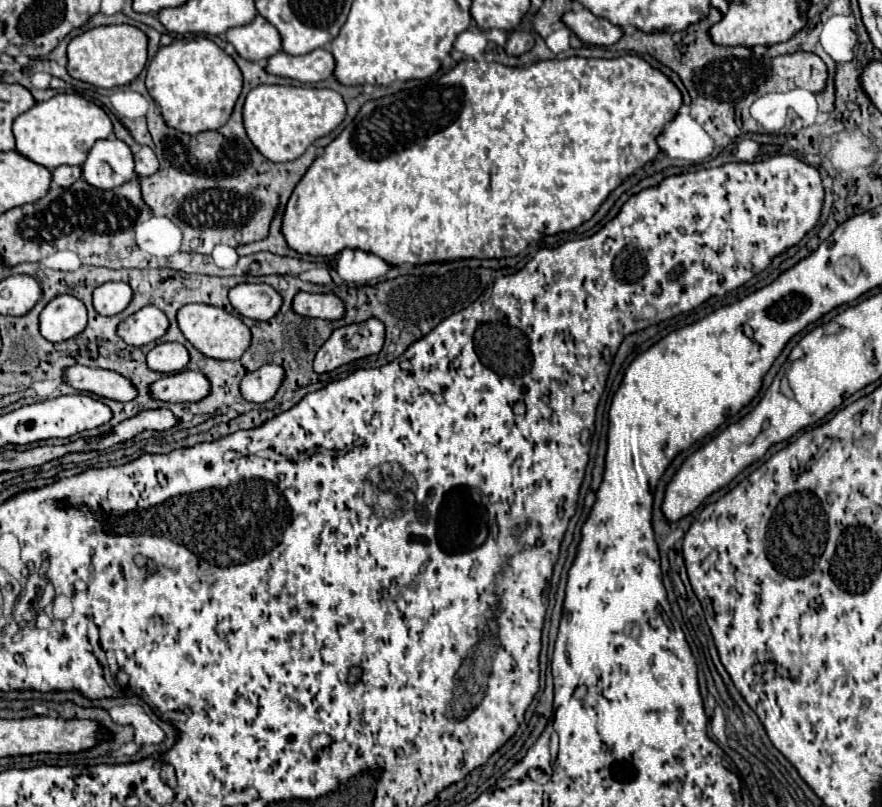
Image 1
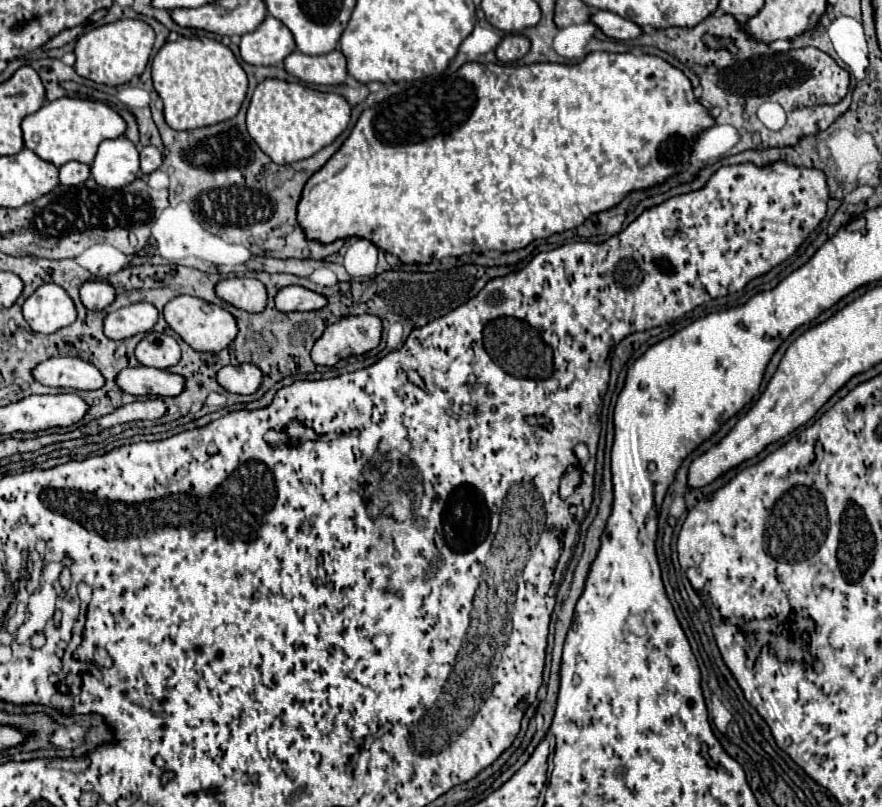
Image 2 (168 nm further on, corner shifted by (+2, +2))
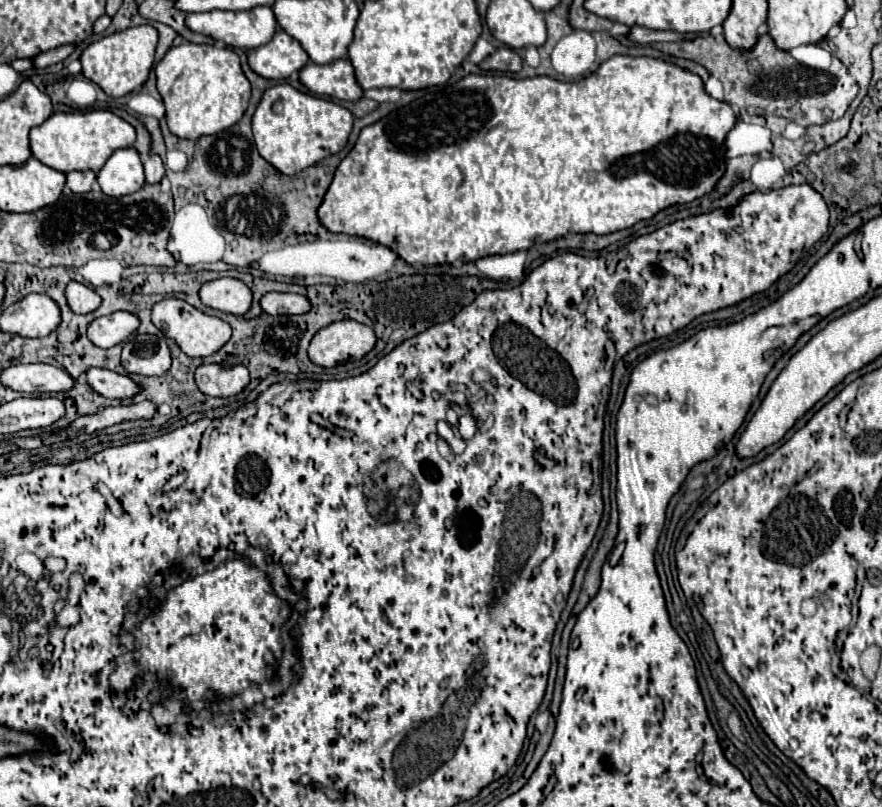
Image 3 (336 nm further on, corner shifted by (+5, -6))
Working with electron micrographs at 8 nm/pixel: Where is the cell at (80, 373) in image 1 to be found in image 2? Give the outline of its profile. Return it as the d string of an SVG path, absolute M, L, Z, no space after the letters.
M47 358L33 368L33 378L39 384L55 388L97 390L103 386L101 372L81 358Z

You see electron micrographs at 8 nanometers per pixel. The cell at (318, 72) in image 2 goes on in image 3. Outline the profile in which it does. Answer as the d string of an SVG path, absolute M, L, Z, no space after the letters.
M348 58L322 66L308 62L300 70L300 82L314 94L332 96L338 100L360 100L364 94L356 82L354 68Z

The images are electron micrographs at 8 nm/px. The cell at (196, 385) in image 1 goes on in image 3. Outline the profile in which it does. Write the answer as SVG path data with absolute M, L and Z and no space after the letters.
M90 368L88 370L88 384L102 396L106 398L118 398L118 400L128 400L134 398L142 388L136 384L130 376L122 376L112 370L102 370L102 368Z

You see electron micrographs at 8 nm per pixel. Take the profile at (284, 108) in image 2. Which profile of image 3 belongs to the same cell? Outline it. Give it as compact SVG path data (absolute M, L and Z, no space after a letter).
M278 84L262 94L252 116L254 142L260 156L278 172L294 176L304 168L342 150L352 130L352 114L340 104L298 92L290 84Z

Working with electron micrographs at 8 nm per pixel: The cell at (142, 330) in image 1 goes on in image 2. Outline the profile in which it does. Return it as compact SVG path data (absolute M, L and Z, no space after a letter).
M137 302L119 308L105 316L103 332L111 340L125 340L139 332L149 332L157 322L157 308L147 302Z

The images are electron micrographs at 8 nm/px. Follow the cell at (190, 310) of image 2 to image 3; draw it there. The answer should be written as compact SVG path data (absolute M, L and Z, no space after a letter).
M164 298L162 302L158 302L152 308L152 322L158 330L162 330L170 340L174 340L180 350L192 358L206 358L216 354L232 336L232 328L230 324L226 324L224 320L204 314L202 310L196 310L194 306L190 306L184 300L178 298Z

